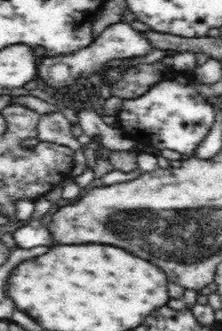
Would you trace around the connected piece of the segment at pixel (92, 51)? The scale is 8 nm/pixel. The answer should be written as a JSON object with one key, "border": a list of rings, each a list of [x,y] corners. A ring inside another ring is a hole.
{"border":[[[117,22],[109,25],[88,47],[70,55],[44,56],[37,67],[37,74],[41,81],[54,87],[64,87],[71,83],[78,83],[80,77],[90,77],[94,71],[100,71],[102,65],[110,59],[126,59],[148,55],[154,48],[146,40],[146,35],[136,31],[130,24]]]}

